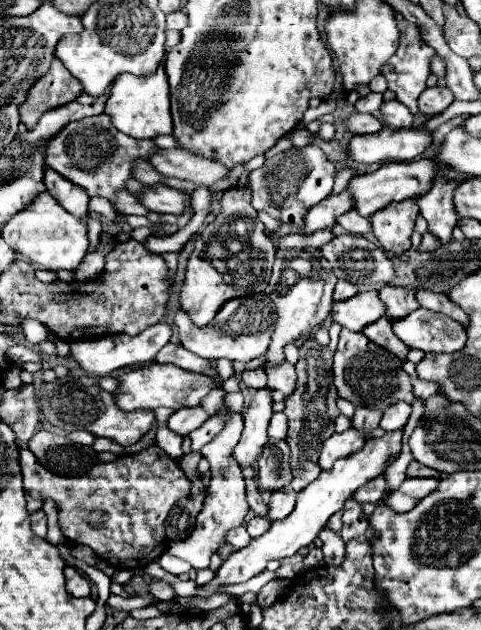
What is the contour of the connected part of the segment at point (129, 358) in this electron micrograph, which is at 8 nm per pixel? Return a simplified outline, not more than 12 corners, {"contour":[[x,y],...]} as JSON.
{"contour":[[156,323],[136,337],[72,341],[88,377],[152,363],[172,327]]}

